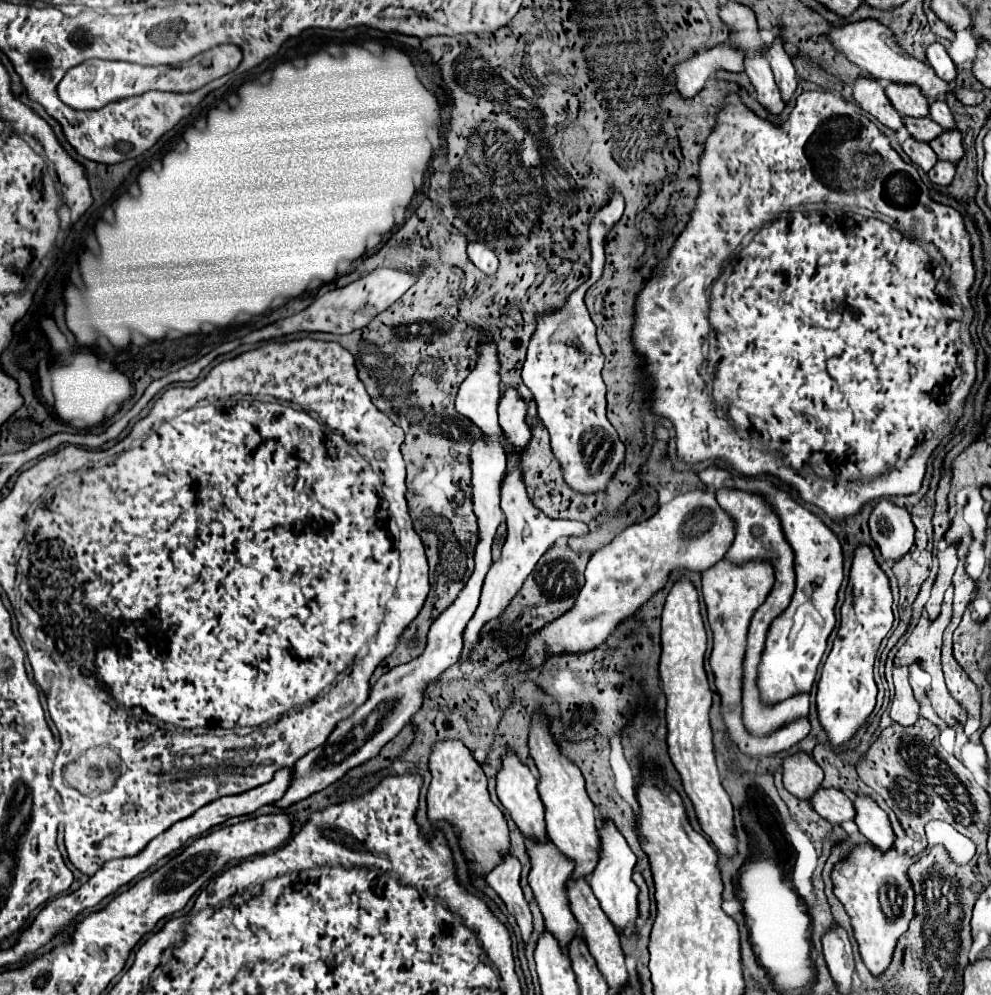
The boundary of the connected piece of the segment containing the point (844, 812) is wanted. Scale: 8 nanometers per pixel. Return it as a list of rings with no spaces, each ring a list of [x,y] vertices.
[[[819,789],[815,793],[815,799],[811,799],[813,809],[825,817],[829,823],[841,825],[845,821],[855,821],[855,807],[853,801],[847,799],[847,795],[839,789]]]

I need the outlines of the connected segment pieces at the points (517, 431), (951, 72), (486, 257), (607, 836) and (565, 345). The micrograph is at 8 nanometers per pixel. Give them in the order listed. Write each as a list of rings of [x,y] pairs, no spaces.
[[[505,389],[503,399],[499,401],[499,425],[511,439],[517,449],[523,449],[531,437],[529,427],[525,425],[527,407],[515,389]]]
[[[933,43],[927,47],[927,61],[935,69],[937,77],[941,77],[943,81],[951,83],[957,79],[957,67],[941,43]]]
[[[471,243],[471,245],[467,247],[467,253],[469,253],[471,261],[473,261],[485,275],[497,273],[497,269],[499,269],[499,259],[497,259],[497,255],[495,255],[491,249],[487,249],[485,245]]]
[[[611,821],[603,823],[601,849],[603,849],[603,853],[601,853],[599,865],[595,867],[593,877],[591,877],[591,889],[597,897],[597,901],[601,903],[601,909],[605,911],[605,915],[611,919],[613,927],[619,933],[625,933],[625,929],[629,925],[635,927],[637,919],[639,919],[639,909],[637,909],[639,907],[639,901],[637,901],[639,887],[631,879],[631,873],[633,873],[633,867],[635,867],[635,855],[629,849],[623,835],[615,829],[615,825],[611,825]]]
[[[611,195],[611,201],[595,215],[595,221],[591,221],[591,255],[593,255],[591,277],[585,281],[585,285],[581,285],[575,293],[571,293],[571,297],[567,299],[563,309],[559,309],[553,315],[539,315],[537,317],[537,331],[531,337],[531,343],[527,349],[527,359],[525,359],[523,373],[521,373],[523,383],[529,387],[529,391],[533,393],[533,399],[537,403],[537,415],[539,415],[541,423],[545,425],[545,429],[549,431],[551,449],[553,449],[555,459],[561,465],[565,483],[571,485],[573,491],[579,491],[583,495],[597,495],[597,493],[607,491],[609,483],[613,481],[613,477],[617,473],[617,467],[625,459],[625,445],[605,415],[607,401],[605,401],[605,383],[601,377],[603,353],[597,345],[595,325],[593,325],[589,311],[585,307],[585,301],[583,301],[587,289],[593,283],[597,283],[599,277],[603,275],[605,241],[607,241],[607,235],[611,233],[611,229],[615,227],[615,223],[621,219],[621,215],[623,215],[623,197]]]

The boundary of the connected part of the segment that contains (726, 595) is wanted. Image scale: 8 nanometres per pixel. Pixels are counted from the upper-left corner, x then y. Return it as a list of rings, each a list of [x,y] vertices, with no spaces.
[[[721,559],[717,565],[703,571],[701,593],[707,605],[707,617],[709,617],[709,625],[713,631],[713,653],[709,657],[709,663],[713,663],[715,687],[721,695],[721,717],[723,717],[723,723],[727,727],[731,741],[739,747],[741,753],[749,757],[773,757],[781,751],[791,749],[809,733],[807,717],[803,721],[785,725],[781,731],[775,731],[761,739],[751,737],[741,723],[741,663],[743,663],[743,653],[745,653],[747,625],[755,609],[763,603],[763,597],[767,597],[767,593],[771,591],[771,585],[773,585],[773,569],[767,561],[749,561],[745,565],[733,565]]]

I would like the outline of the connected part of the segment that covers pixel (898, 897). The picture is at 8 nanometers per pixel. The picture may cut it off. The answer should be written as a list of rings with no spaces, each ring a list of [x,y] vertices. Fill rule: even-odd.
[[[859,845],[833,869],[835,895],[851,917],[861,959],[873,977],[883,975],[891,965],[897,939],[907,931],[913,917],[913,885],[907,875],[913,861],[915,857],[899,855],[895,849],[891,849],[891,853],[879,853],[875,847]]]

